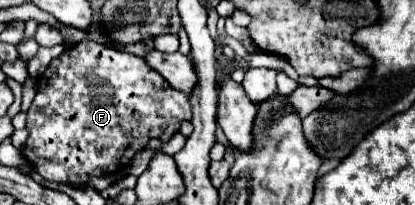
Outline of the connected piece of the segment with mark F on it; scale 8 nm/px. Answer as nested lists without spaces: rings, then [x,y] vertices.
[[[88,39],[72,45],[60,57],[52,59],[36,85],[36,97],[26,113],[30,135],[22,155],[46,181],[62,185],[80,187],[86,185],[90,177],[104,177],[124,169],[150,139],[168,143],[180,131],[180,123],[192,119],[188,97],[170,89],[168,81],[148,67],[144,57]]]

